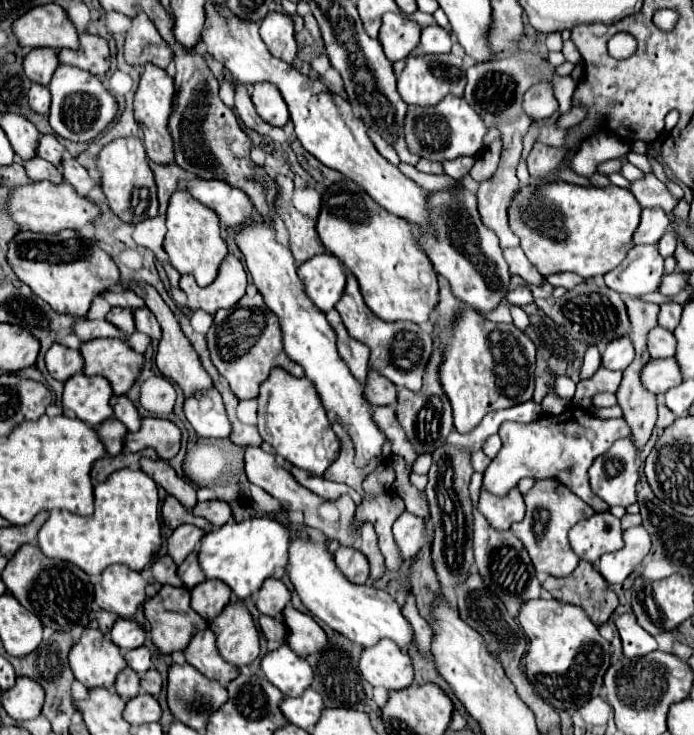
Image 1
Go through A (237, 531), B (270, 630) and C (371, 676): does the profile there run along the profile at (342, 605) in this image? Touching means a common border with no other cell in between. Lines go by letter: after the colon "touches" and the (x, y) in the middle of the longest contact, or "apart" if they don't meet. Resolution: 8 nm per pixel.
A: touches (287, 553)
B: apart
C: touches (391, 640)

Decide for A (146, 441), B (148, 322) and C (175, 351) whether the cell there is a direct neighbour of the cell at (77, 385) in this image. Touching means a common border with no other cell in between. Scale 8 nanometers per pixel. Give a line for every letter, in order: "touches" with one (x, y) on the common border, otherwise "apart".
A: apart
B: apart
C: apart

